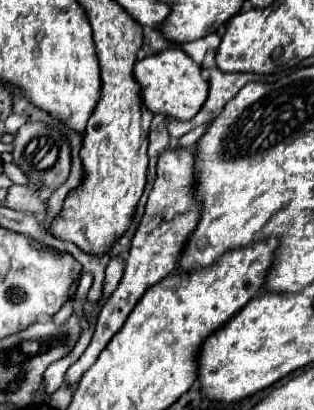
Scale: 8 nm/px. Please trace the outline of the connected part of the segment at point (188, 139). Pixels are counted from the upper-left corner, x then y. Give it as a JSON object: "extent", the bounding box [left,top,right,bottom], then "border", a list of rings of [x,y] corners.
{"extent":[178,123,208,147],"border":[[[204,123],[204,125],[200,125],[200,127],[196,127],[192,133],[186,133],[180,141],[178,141],[178,147],[190,147],[190,145],[194,145],[204,133],[206,133],[206,129],[208,129],[208,125]]]}

